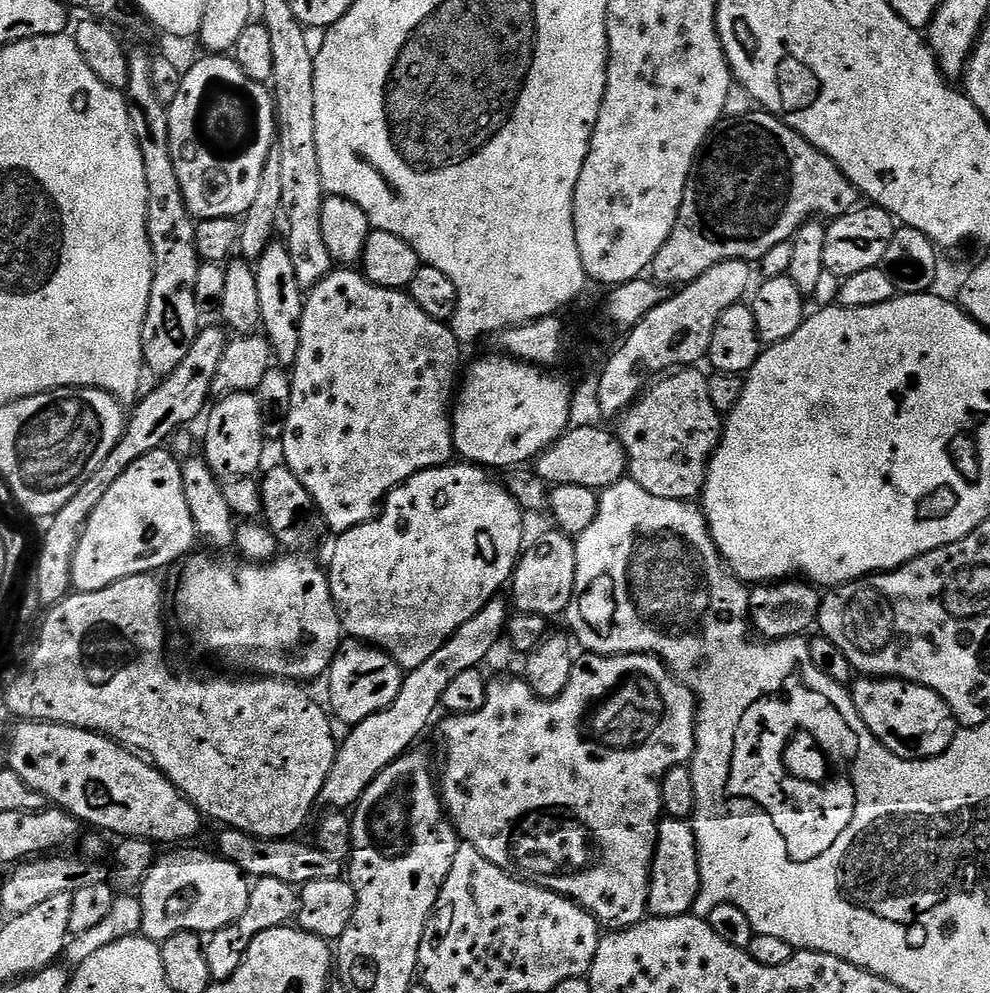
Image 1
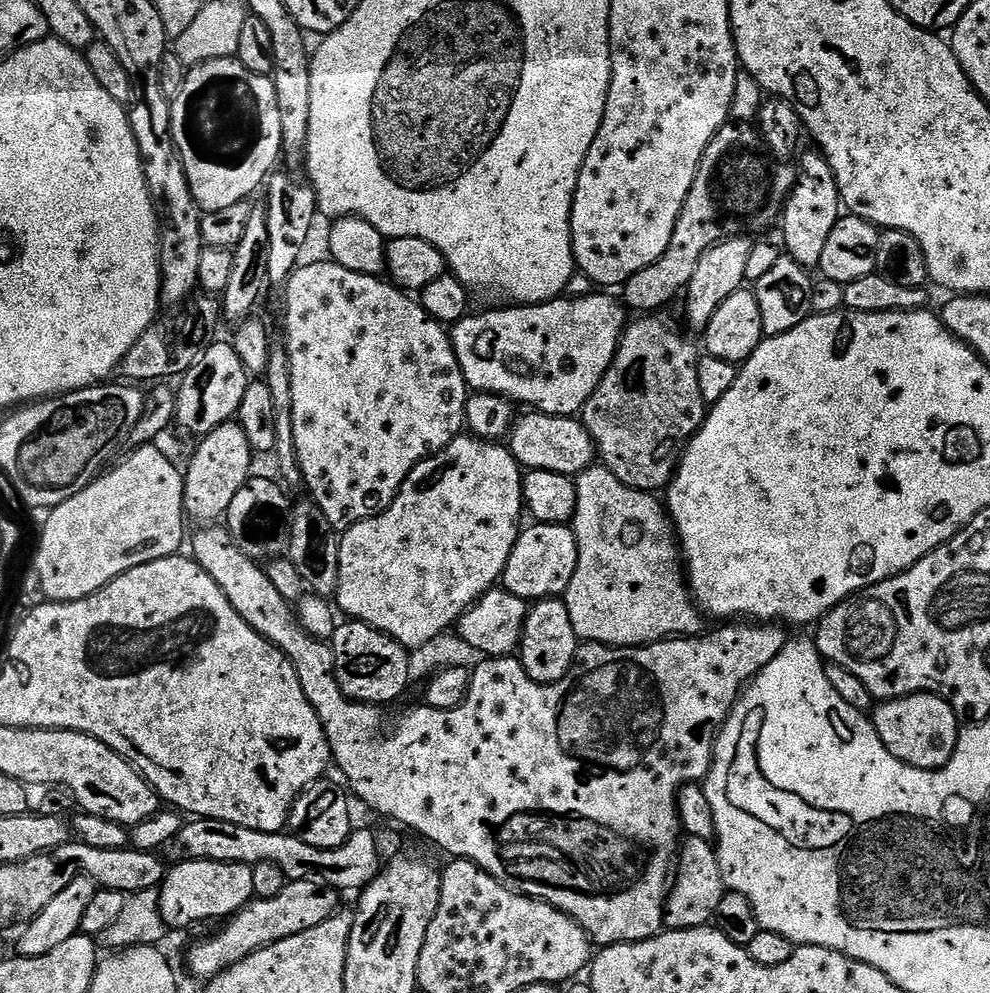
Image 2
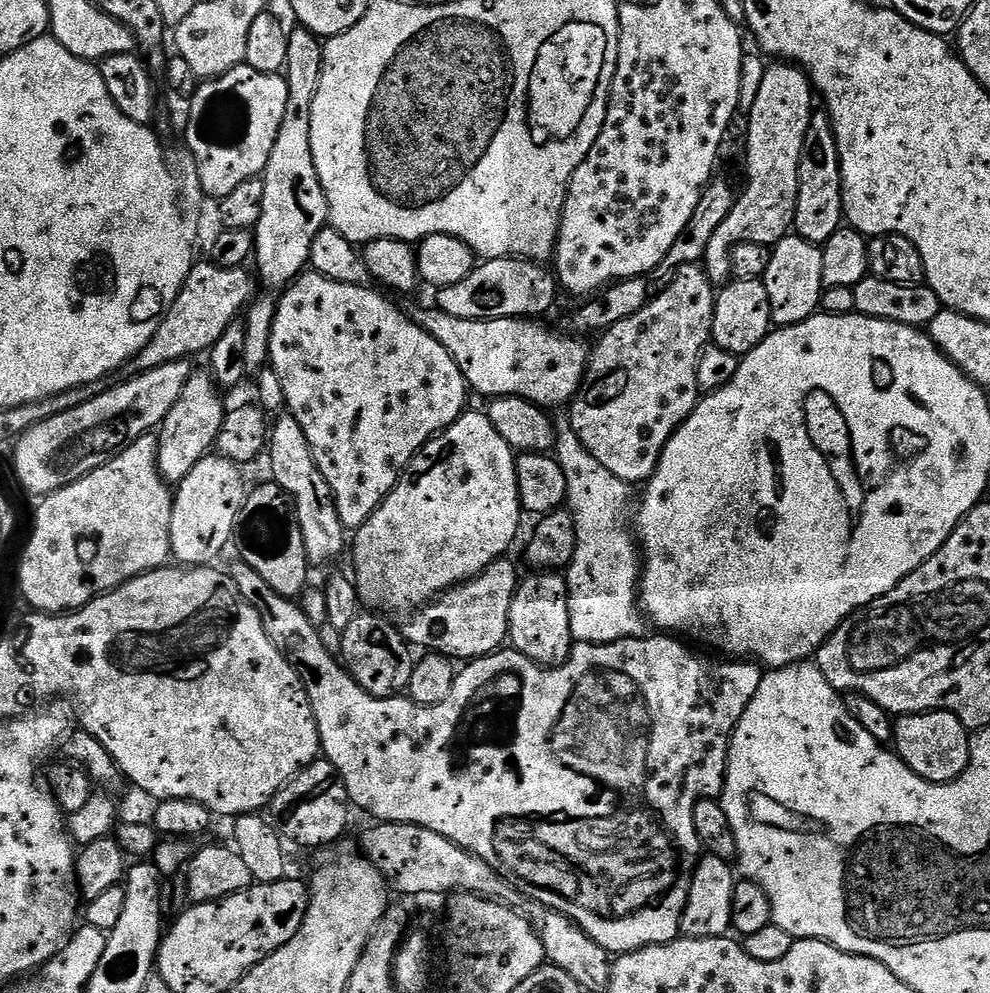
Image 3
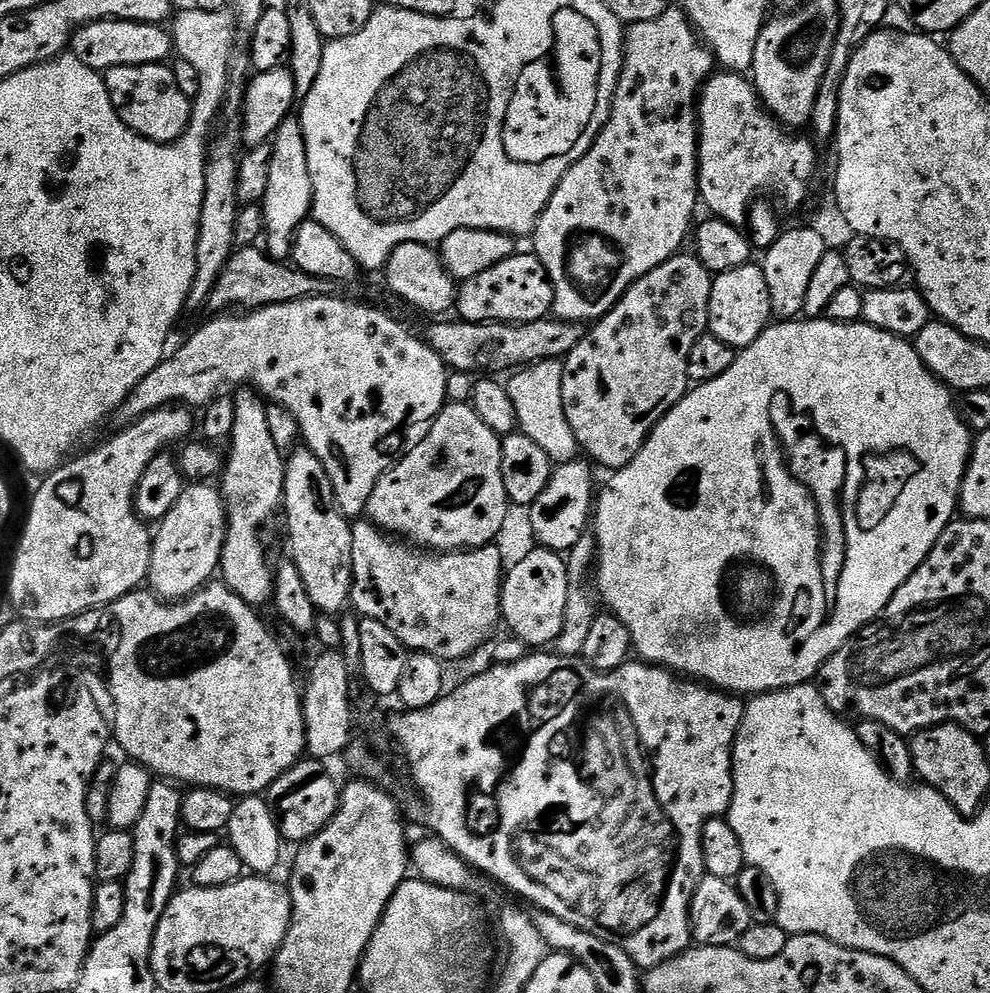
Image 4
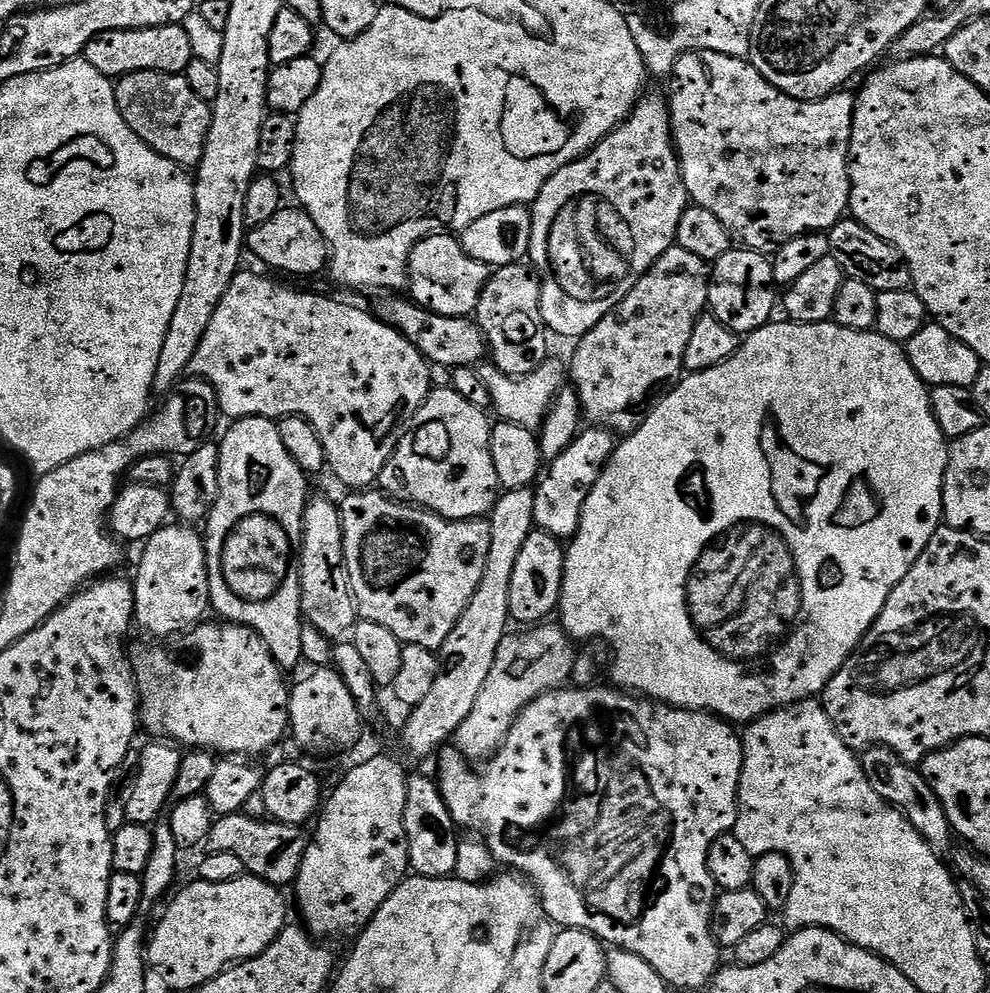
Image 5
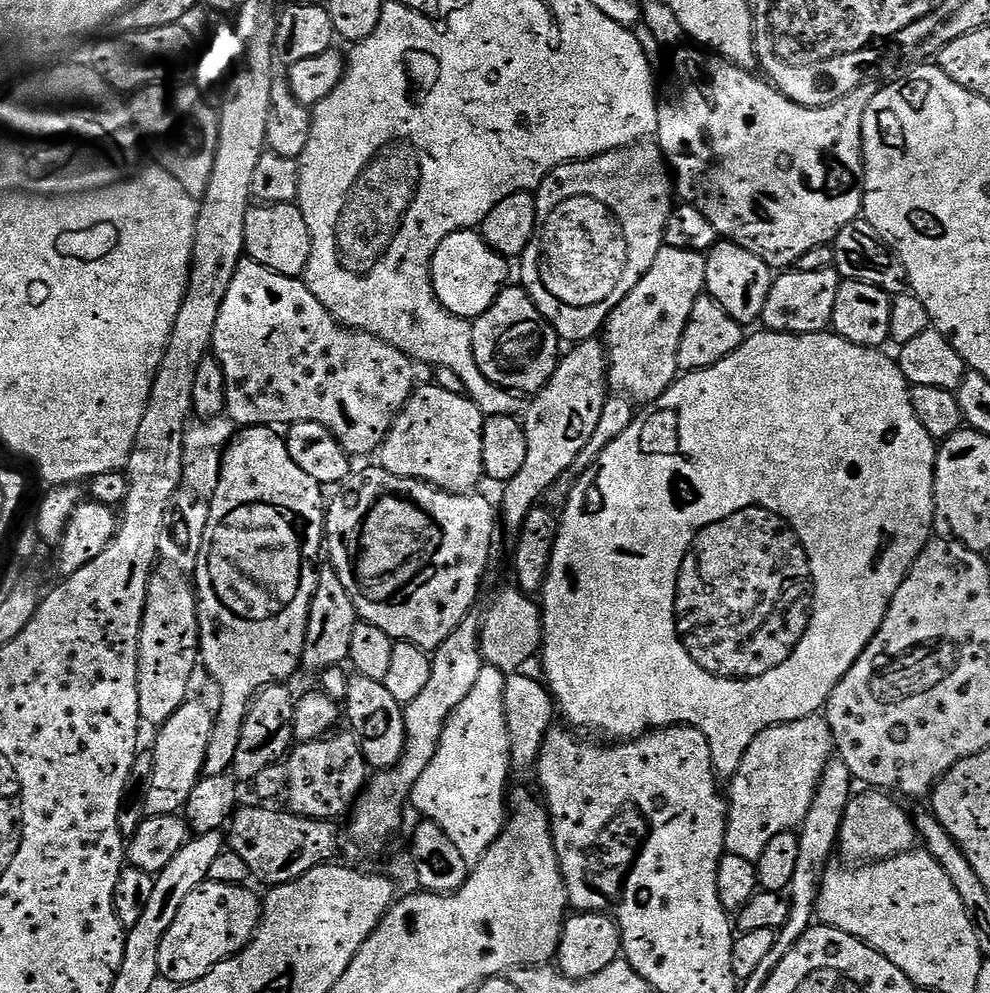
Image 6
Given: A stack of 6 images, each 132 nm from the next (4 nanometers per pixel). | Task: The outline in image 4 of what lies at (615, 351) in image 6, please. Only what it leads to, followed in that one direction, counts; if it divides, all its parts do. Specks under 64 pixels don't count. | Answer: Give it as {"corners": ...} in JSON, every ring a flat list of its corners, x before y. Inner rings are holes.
{"corners":[[674,255,650,270,650,274,638,278,638,282,624,292,623,298,585,331,582,342,562,361,562,406,566,406,566,422,570,422,570,430,574,430,579,451,607,470,624,468,634,462,658,422,690,391,690,350,694,350,694,342,708,331,714,276,697,256,684,255]]}

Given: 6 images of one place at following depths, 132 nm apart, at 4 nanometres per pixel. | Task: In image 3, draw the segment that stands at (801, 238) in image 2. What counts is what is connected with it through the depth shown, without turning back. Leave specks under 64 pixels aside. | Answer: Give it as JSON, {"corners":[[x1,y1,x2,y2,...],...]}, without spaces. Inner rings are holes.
{"corners":[[813,111,810,118,810,130,806,130,806,138,802,142,798,182,800,189,794,225,795,235,801,236,806,242,822,246,845,223,840,155,836,145,836,131,832,128,832,120,827,111]]}

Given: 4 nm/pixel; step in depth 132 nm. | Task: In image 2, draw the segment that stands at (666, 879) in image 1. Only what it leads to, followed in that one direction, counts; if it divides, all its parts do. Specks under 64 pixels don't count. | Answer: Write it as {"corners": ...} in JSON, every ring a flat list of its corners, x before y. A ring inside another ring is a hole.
{"corners":[[688,836,678,849,674,865,674,879,668,889,668,902,664,906,664,923,669,929,702,928,716,918,718,902,725,894,724,875,718,866,715,847,702,838]]}

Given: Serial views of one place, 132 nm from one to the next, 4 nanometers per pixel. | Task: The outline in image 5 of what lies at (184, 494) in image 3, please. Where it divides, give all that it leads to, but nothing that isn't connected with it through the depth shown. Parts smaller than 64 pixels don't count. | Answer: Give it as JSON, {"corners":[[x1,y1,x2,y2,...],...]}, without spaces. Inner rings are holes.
{"corners":[[169,522,143,541,132,593,136,603,135,623,152,638,164,642,183,634,209,615,212,599,208,581,208,559,203,535,183,522]]}

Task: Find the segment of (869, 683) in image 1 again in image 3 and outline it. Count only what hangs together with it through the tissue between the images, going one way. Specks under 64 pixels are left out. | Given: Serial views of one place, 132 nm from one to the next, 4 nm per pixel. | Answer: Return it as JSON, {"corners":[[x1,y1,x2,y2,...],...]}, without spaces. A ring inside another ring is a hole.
{"corners":[[919,712,901,716,895,721,895,726,892,735,894,751,906,766,910,766,910,770,914,770,914,774,935,784,948,784,957,780,966,770,970,758,970,732,962,726,962,722,958,722,958,718,952,712]]}

